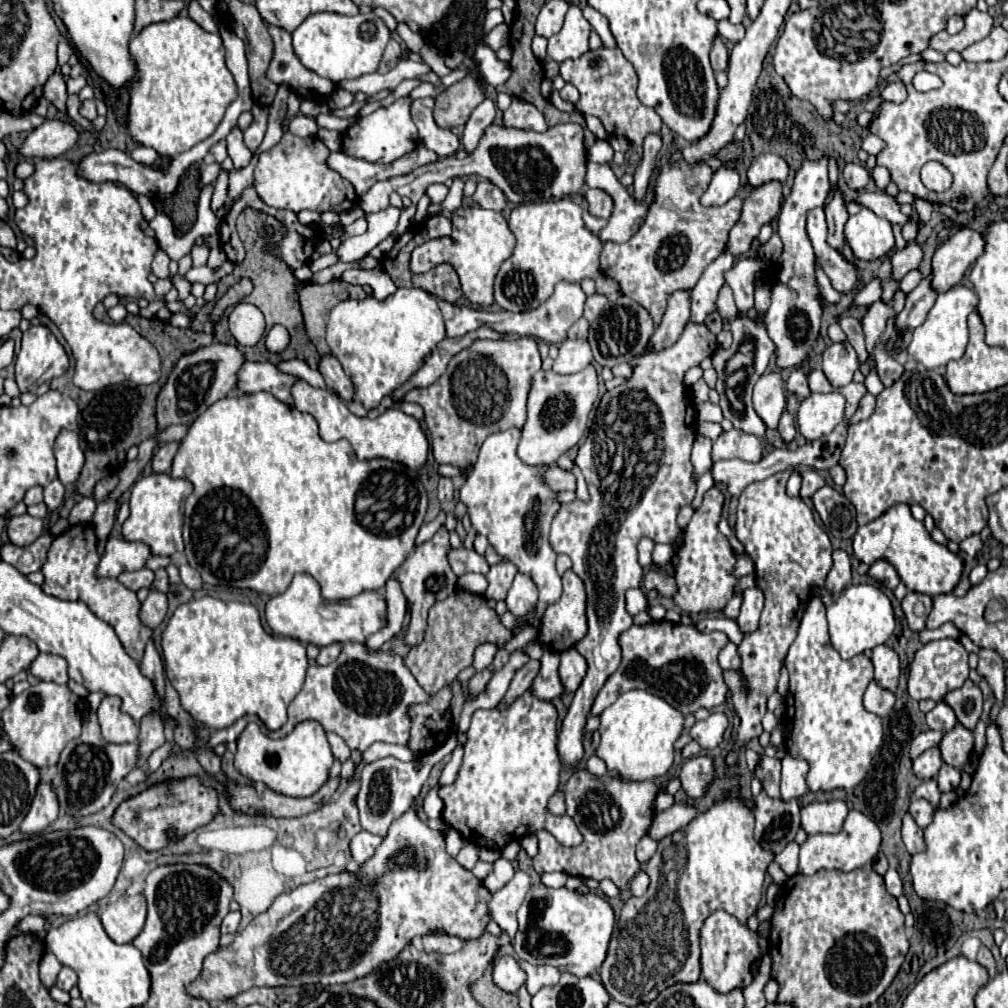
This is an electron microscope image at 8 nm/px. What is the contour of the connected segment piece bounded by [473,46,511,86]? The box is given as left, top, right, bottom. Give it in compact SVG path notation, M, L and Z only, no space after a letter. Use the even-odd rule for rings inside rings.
M479 46L473 60L479 62L481 74L483 74L485 82L491 84L491 86L499 86L511 76L511 66L507 62L501 62L495 56L495 52L491 48L487 48L487 46Z

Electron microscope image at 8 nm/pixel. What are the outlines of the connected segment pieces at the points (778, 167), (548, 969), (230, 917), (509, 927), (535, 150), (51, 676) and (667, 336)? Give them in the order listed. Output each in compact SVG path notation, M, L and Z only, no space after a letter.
M761 154L753 160L753 164L747 172L747 180L749 180L751 186L761 186L761 184L771 182L771 180L785 182L787 174L789 174L789 166L781 156Z
M519 960L519 964L521 964L523 972L527 974L525 986L527 986L527 992L531 996L537 994L537 990L543 988L543 986L557 984L557 980L561 976L561 972L557 968L553 968L553 966L533 966L533 964L525 962L525 960Z
M229 912L229 914L223 918L221 934L235 934L237 928L239 928L239 920L241 920L241 914L239 914L239 912Z
M515 872L513 880L493 894L489 902L489 916L493 922L499 924L499 928L509 934L509 938L515 938L517 932L517 908L523 904L527 890L531 888L531 878L525 872Z
M559 124L549 128L543 134L537 132L525 132L517 128L505 128L505 126L487 126L479 146L467 160L437 160L425 166L415 168L413 172L405 176L395 176L383 182L375 182L367 194L361 198L361 208L365 212L379 212L379 208L389 206L389 194L397 192L399 196L409 196L414 207L406 209L406 223L398 223L396 234L401 236L411 226L417 202L423 196L423 192L435 184L445 182L447 178L459 178L467 174L477 174L493 184L497 184L503 194L513 204L523 202L545 202L551 198L563 198L573 196L581 190L585 180L585 146L583 146L583 128L579 124Z
M41 652L41 654L31 662L29 672L31 672L35 678L53 680L53 682L57 682L57 684L67 684L67 680L69 680L65 660L61 660L61 656L53 656L53 654L43 654L43 652Z
M675 292L669 298L669 308L645 350L659 352L673 346L679 340L687 322L689 322L689 296L685 296L685 292Z

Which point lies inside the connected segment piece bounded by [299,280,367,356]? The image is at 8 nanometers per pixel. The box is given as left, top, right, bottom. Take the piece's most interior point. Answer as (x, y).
(316, 301)

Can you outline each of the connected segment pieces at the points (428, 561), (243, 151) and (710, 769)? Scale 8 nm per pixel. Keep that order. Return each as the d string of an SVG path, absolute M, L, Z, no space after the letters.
M441 526L431 540L415 548L415 552L401 564L397 570L397 578L401 582L403 594L407 596L411 604L411 624L409 624L409 634L405 636L405 644L413 646L421 642L421 636L425 634L425 624L427 624L427 612L437 600L445 600L457 586L457 576L449 568L447 562L447 552L449 552L449 532L445 526Z
M235 128L225 138L225 142L227 142L227 152L229 152L231 160L233 160L233 170L245 168L251 162L253 152L249 152L249 148L245 148L245 144L243 144L243 132L239 128Z
M695 756L689 758L679 774L679 780L683 784L685 794L691 800L705 798L709 792L711 782L715 780L715 764L711 756Z

